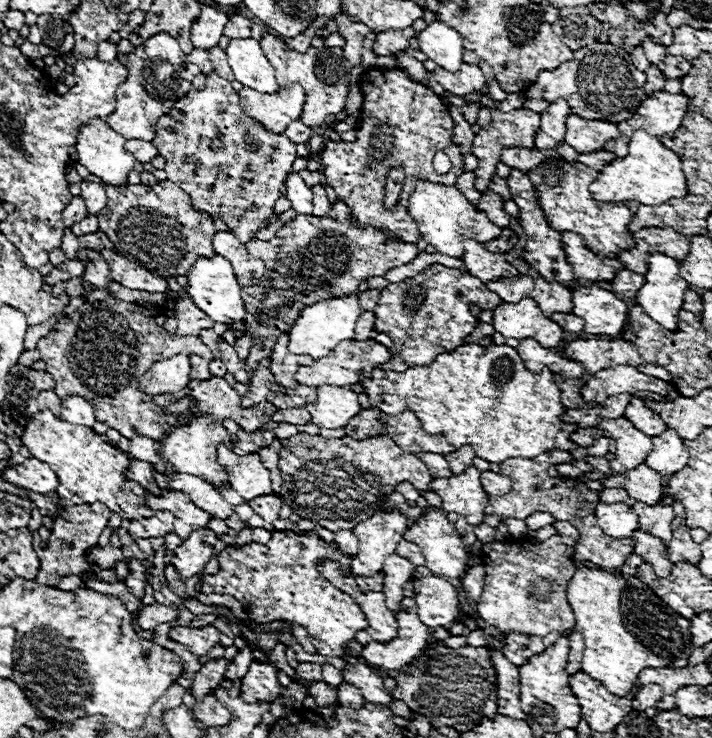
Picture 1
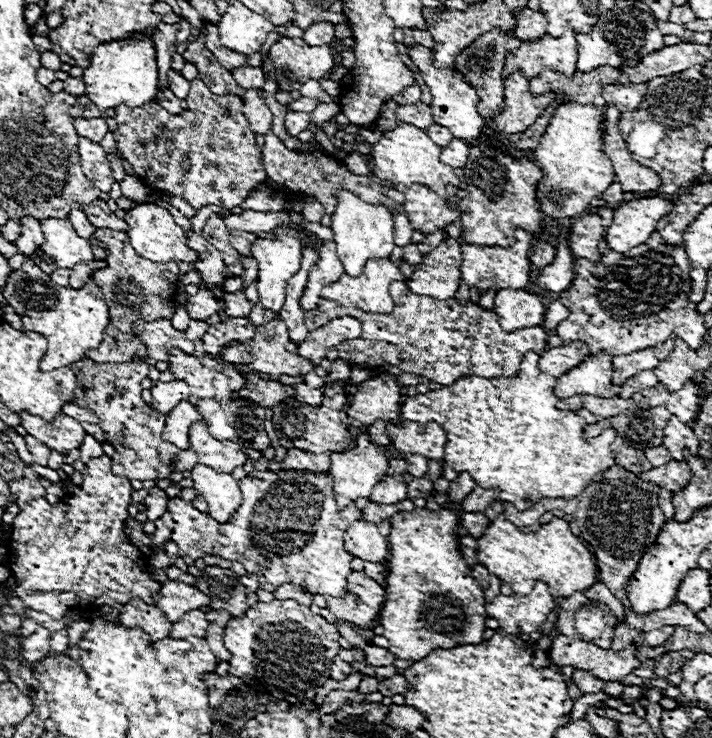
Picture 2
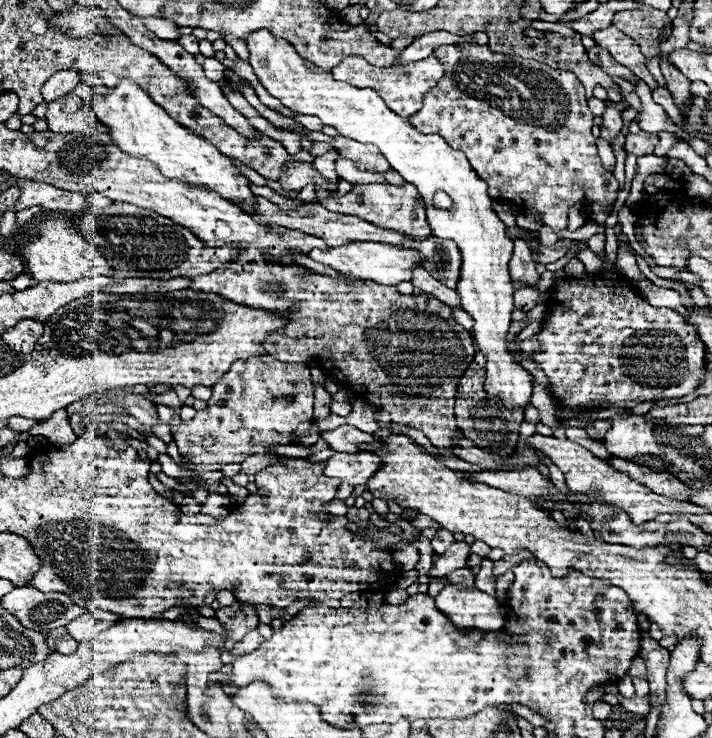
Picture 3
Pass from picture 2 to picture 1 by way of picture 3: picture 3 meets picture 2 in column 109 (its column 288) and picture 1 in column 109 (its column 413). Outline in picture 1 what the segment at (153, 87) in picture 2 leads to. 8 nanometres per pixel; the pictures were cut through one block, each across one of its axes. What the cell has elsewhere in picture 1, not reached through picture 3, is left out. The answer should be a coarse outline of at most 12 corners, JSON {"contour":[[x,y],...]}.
{"contour":[[104,118],[78,128],[78,162],[126,184],[136,158]]}

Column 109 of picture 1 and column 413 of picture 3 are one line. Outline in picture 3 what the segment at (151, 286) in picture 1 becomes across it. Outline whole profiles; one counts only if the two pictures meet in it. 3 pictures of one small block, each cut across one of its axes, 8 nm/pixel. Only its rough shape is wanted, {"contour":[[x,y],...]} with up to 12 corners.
{"contour":[[382,242],[314,248],[320,264],[396,286],[410,280],[416,250]]}

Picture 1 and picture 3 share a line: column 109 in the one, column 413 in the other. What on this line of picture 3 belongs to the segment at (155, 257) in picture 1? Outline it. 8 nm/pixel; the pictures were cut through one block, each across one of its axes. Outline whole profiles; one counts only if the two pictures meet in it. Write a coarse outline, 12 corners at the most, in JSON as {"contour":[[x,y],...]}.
{"contour":[[412,184],[354,186],[342,198],[314,198],[412,238],[432,234]]}

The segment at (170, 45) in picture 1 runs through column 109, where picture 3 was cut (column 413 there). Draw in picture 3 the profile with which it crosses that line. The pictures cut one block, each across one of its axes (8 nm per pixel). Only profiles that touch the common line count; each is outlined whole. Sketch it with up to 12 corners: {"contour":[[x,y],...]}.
{"contour":[[488,46],[410,124],[462,150],[488,194],[568,228],[610,206],[580,80]]}

